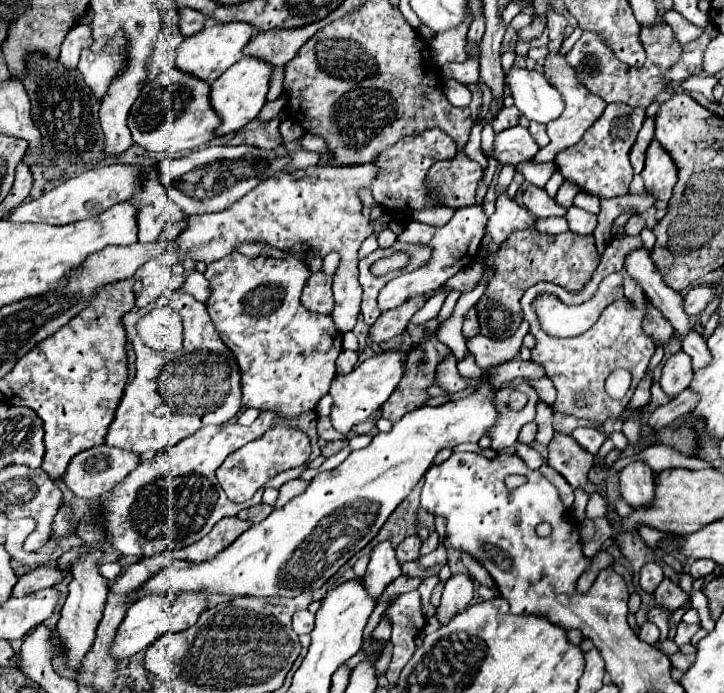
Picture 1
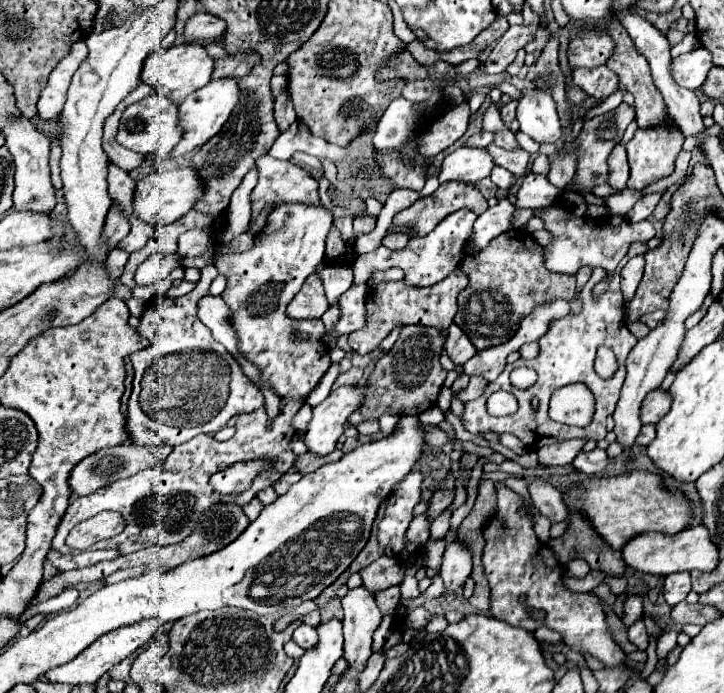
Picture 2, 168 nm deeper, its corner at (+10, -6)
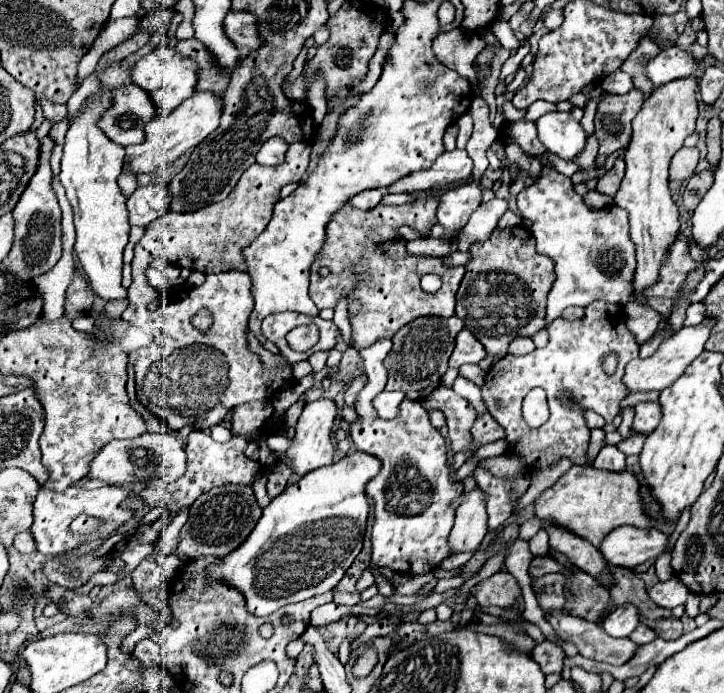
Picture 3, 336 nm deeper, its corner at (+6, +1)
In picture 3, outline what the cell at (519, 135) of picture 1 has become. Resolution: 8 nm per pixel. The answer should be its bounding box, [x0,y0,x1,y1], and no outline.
[385,149,473,193]

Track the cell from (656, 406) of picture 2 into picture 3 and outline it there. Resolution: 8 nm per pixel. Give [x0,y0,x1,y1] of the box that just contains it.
[631,401,661,435]

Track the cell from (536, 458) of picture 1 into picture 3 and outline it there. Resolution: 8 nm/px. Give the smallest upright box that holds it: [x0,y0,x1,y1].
[453,377,487,413]

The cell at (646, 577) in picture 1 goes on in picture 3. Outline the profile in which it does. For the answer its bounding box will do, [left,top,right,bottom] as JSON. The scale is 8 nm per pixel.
[603,605,639,637]

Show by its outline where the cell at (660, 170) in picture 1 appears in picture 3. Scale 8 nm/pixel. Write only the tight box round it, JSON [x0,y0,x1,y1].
[613,77,699,305]

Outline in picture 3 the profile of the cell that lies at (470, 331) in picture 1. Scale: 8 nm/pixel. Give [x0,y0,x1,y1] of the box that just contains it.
[449,329,487,369]

